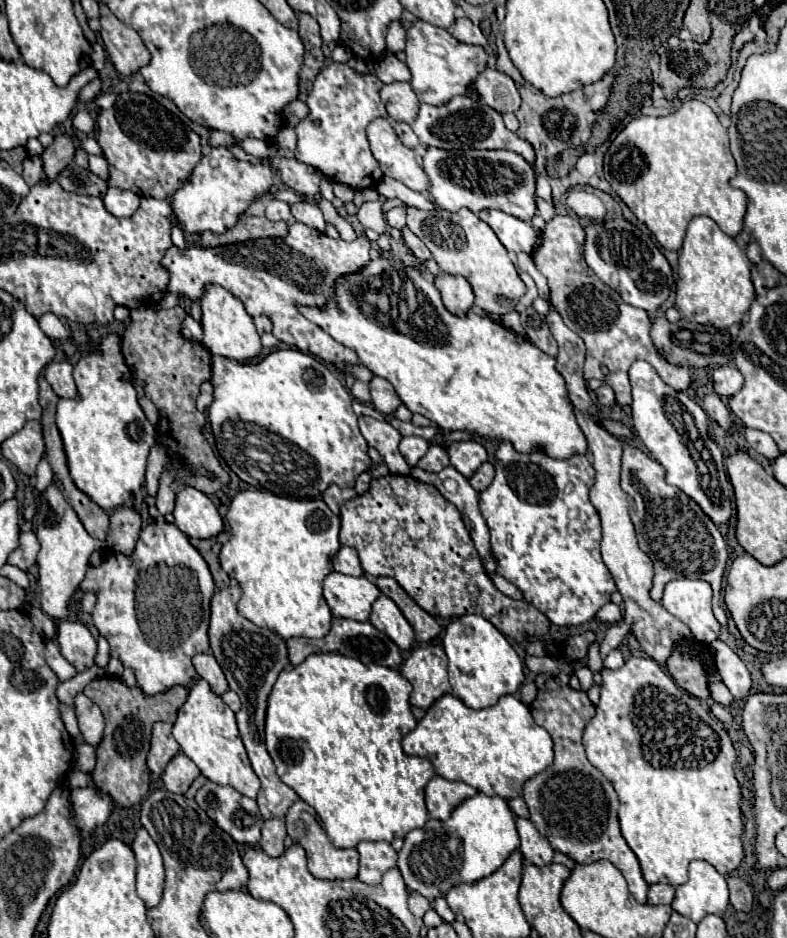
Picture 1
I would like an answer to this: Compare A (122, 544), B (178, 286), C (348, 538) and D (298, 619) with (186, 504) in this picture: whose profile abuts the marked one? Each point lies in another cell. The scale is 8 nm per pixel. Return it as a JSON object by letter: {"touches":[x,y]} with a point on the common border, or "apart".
{"A":"apart","B":"apart","C":"apart","D":{"touches":[224,519]}}

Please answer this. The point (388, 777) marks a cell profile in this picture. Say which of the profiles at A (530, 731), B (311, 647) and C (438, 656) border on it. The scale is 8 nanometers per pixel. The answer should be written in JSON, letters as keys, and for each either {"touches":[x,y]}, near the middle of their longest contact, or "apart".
{"A":{"touches":[416,756]},"B":{"touches":[344,656]},"C":{"touches":[409,684]}}

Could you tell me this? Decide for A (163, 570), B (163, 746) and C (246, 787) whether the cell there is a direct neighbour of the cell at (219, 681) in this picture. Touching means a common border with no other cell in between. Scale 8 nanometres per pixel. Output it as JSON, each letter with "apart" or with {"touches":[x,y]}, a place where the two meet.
{"A":{"touches":[193,665]},"B":"apart","C":{"touches":[209,686]}}

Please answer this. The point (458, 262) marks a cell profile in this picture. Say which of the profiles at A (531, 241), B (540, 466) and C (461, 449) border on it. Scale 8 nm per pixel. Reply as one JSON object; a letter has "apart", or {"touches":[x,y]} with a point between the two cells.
{"A":{"touches":[495,234]},"B":"apart","C":"apart"}

